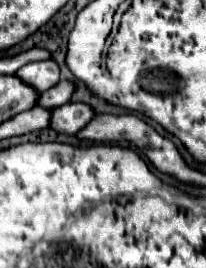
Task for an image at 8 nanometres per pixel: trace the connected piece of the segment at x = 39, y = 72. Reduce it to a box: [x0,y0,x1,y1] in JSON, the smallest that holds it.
[16,59,60,93]

